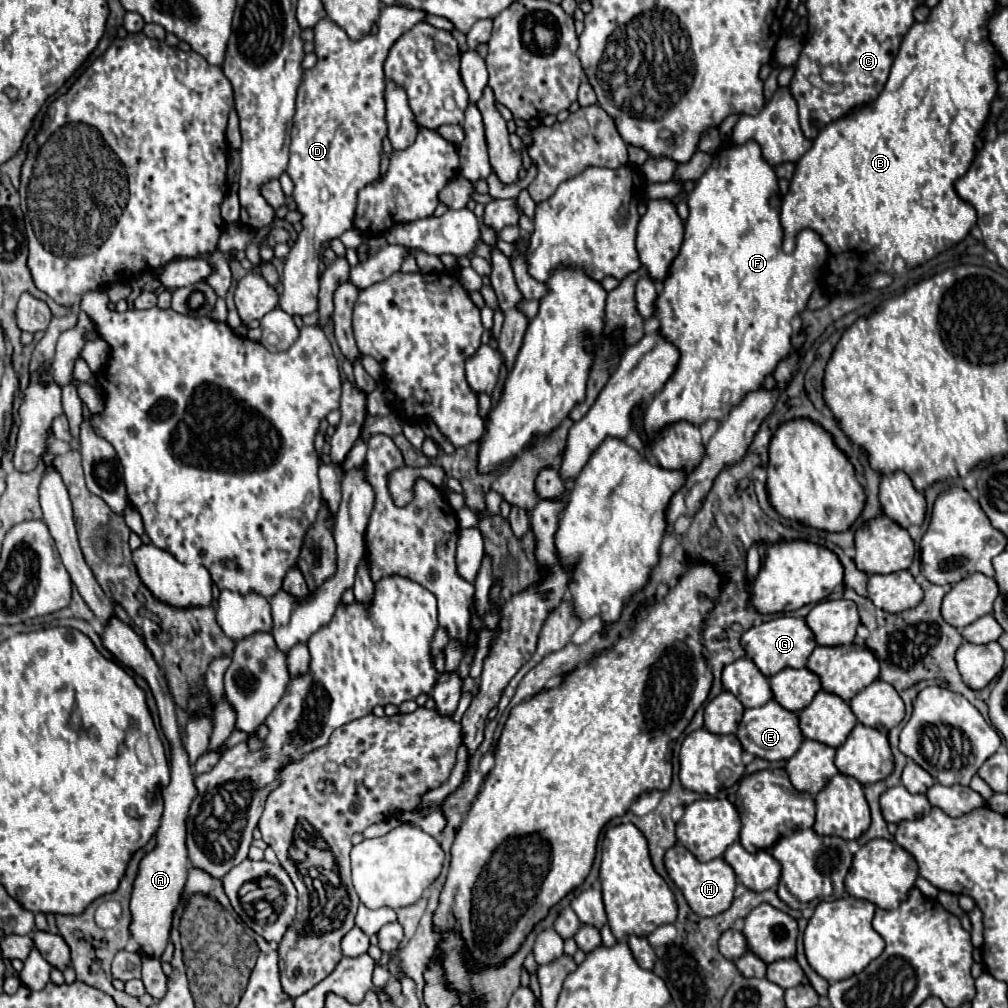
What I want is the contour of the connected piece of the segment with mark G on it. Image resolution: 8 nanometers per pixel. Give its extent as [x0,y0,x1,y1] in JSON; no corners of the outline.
[741,616,817,678]

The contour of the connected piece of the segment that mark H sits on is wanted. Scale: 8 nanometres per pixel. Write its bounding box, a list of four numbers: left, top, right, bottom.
[663,842,737,916]

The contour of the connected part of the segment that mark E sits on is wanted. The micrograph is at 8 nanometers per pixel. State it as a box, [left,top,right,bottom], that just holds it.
[737,700,803,762]

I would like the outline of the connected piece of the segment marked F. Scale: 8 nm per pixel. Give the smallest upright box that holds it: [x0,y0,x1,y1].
[643,142,827,438]

